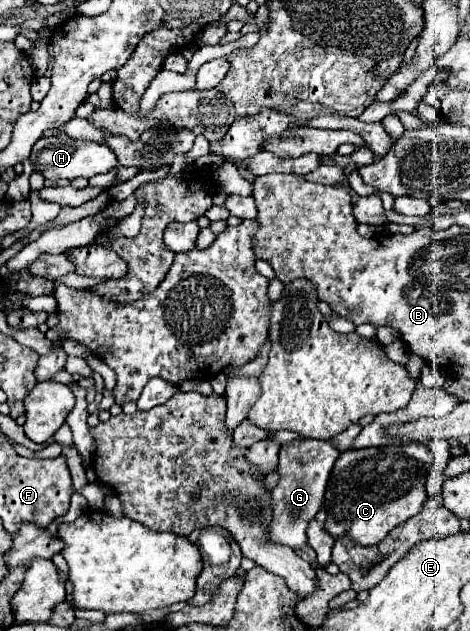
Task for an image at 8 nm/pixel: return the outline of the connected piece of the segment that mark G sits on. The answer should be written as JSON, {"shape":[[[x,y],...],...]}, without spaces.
{"shape":[[[304,440],[304,442],[290,442],[280,446],[280,482],[272,490],[272,506],[274,516],[272,524],[268,528],[268,538],[272,542],[290,546],[292,550],[302,548],[306,544],[306,526],[316,516],[324,502],[324,490],[328,484],[330,470],[340,456],[336,448],[332,448],[330,442],[324,440]]]}

